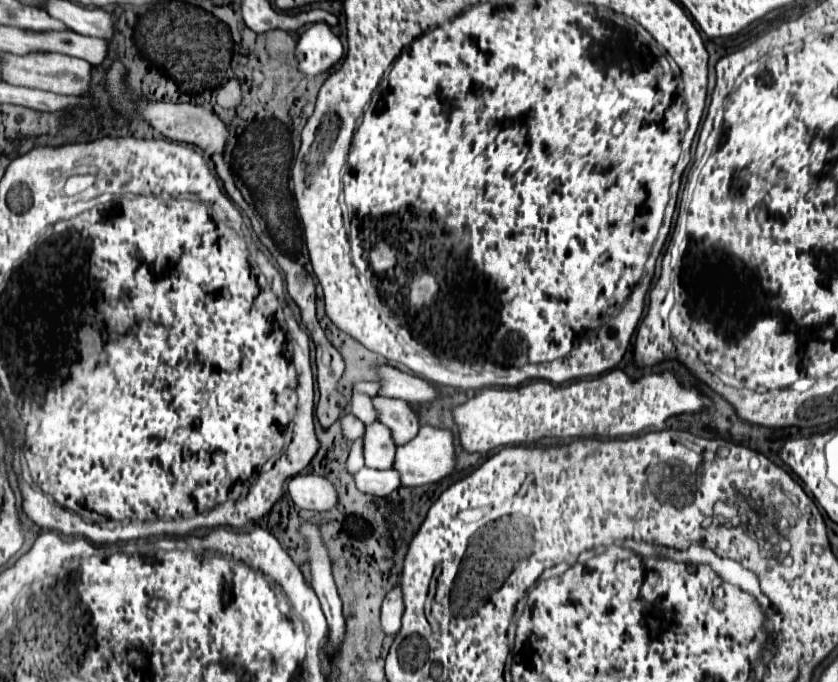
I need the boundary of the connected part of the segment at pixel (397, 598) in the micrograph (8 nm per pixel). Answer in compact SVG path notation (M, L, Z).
M394 588L392 592L386 594L384 602L382 602L382 614L380 614L380 620L382 620L382 632L386 636L392 636L400 630L400 618L402 618L402 612L404 612L404 604L402 604L402 592L400 588Z

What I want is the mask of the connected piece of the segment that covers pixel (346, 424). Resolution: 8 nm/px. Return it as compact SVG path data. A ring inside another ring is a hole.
M344 414L340 418L340 424L342 424L342 436L348 442L354 442L354 440L358 440L364 434L364 424L356 416L352 416L352 414Z

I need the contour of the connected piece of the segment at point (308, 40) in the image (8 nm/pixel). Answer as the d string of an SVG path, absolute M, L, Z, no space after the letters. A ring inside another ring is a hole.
M312 24L298 38L294 58L296 68L302 74L316 76L334 66L344 54L340 40L332 34L326 24Z

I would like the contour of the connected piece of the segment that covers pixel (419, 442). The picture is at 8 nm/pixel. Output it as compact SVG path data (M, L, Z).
M422 426L414 440L396 448L392 468L400 474L402 486L424 486L424 484L432 484L432 482L438 482L444 476L448 476L452 472L454 464L456 464L456 456L454 456L452 432L432 428L432 426Z

